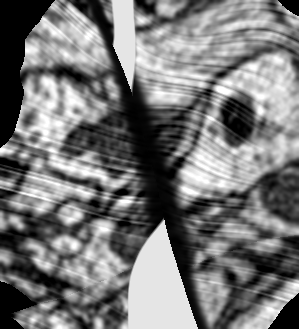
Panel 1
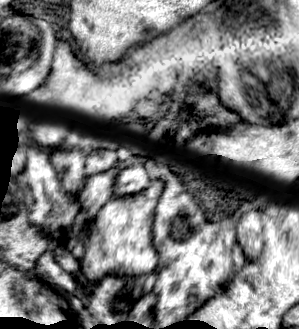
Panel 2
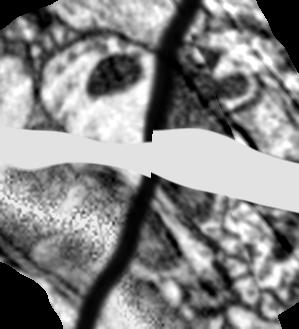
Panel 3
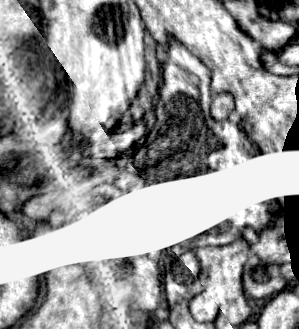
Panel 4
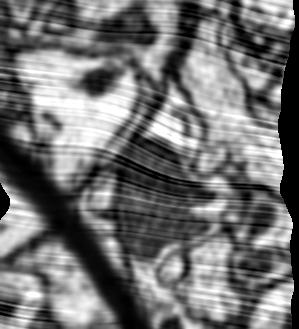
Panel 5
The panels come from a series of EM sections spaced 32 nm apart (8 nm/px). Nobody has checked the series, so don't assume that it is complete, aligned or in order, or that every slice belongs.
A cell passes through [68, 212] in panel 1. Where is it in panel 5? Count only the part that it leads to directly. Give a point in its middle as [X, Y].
[174, 269]

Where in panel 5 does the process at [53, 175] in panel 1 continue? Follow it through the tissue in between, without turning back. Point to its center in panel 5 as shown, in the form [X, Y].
[203, 287]

